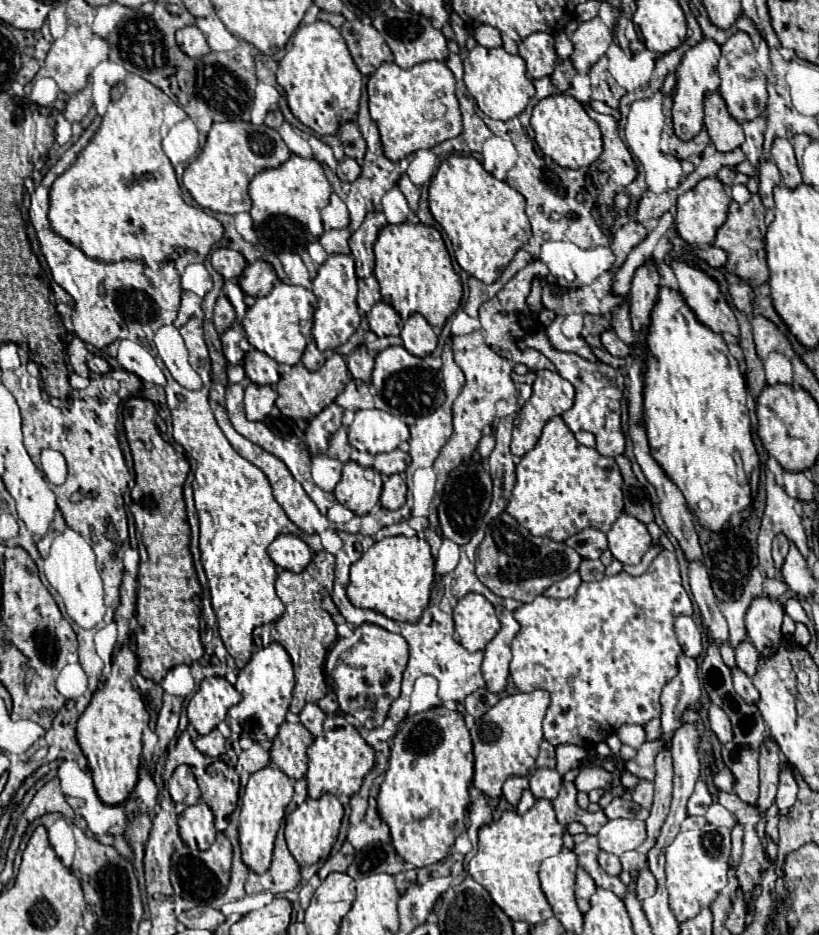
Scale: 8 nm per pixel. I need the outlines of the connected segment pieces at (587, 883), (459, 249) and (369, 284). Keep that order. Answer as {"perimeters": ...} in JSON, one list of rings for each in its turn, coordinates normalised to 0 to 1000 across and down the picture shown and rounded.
{"perimeters":[[[[705,929],[705,949],[702,949],[702,957],[705,957],[705,968],[707,968],[707,974],[709,976],[717,976],[719,974],[719,959],[726,955],[726,944],[724,940],[712,932],[712,929]]],[[[548,166],[538,172],[524,198],[524,221],[531,236],[551,256],[563,288],[590,303],[602,303],[648,253],[641,211],[617,194],[604,191],[573,166]]],[[[448,296],[448,298],[438,298],[438,316],[436,316],[436,326],[441,333],[451,333],[460,322],[465,322],[465,313],[463,313],[463,305],[458,296]]]]}

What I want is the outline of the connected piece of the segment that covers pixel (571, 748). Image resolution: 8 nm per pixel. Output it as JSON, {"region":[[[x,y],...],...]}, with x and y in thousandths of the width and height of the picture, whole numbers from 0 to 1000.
{"region":[[[683,797],[680,799],[680,825],[690,829],[695,822],[702,822],[709,812],[719,807],[719,801],[712,801],[707,797]]]}

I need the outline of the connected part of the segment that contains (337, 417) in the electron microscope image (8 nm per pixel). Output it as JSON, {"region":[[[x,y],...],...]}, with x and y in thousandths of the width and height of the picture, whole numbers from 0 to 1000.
{"region":[[[404,431],[397,435],[375,457],[372,461],[372,476],[377,482],[397,482],[402,478],[402,465],[407,465],[416,457],[419,448],[419,435],[411,431]]]}

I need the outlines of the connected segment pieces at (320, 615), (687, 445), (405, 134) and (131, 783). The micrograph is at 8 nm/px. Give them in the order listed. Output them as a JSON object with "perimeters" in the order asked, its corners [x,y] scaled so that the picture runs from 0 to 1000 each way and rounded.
{"perimeters":[[[[392,589],[382,594],[380,602],[368,613],[343,611],[338,617],[338,636],[348,645],[348,656],[336,666],[311,672],[309,686],[315,692],[322,692],[328,688],[343,688],[355,707],[360,719],[360,734],[358,737],[358,750],[355,760],[368,763],[372,752],[387,752],[397,741],[397,701],[404,694],[404,690],[411,686],[411,671],[404,662],[404,658],[392,651],[392,641],[399,636],[399,632],[407,630],[407,609],[409,609],[409,596],[399,589]]],[[[805,305],[805,316],[792,337],[792,348],[788,354],[788,378],[790,388],[785,427],[795,487],[832,523],[841,544],[851,551],[858,564],[868,568],[900,564],[917,549],[917,521],[902,519],[895,482],[904,486],[912,508],[927,502],[917,451],[910,441],[913,419],[910,416],[907,399],[902,397],[902,388],[897,386],[897,382],[893,382],[883,358],[871,356],[863,348],[853,345],[844,328],[836,324],[834,316],[812,305]]],[[[521,65],[512,67],[502,74],[490,74],[482,67],[468,67],[448,87],[448,97],[451,97],[451,117],[453,125],[463,136],[465,142],[465,153],[470,168],[477,172],[490,172],[497,166],[512,161],[512,159],[526,159],[546,149],[553,149],[563,144],[563,119],[560,110],[556,104],[556,82],[551,74],[541,65]]],[[[150,690],[138,705],[133,726],[126,730],[123,737],[116,739],[109,756],[94,771],[96,799],[106,810],[116,846],[121,848],[121,855],[131,861],[153,859],[167,840],[172,784],[182,773],[182,763],[175,754],[170,735],[162,728],[165,722],[167,701],[160,696],[158,690]]]]}

